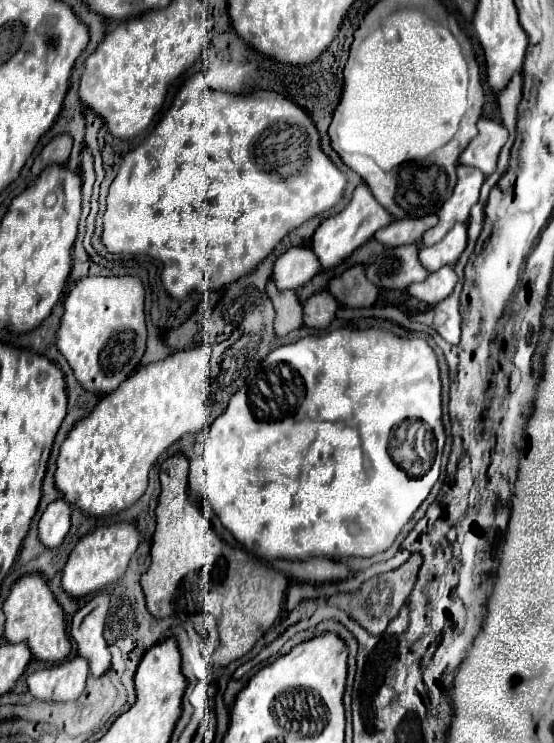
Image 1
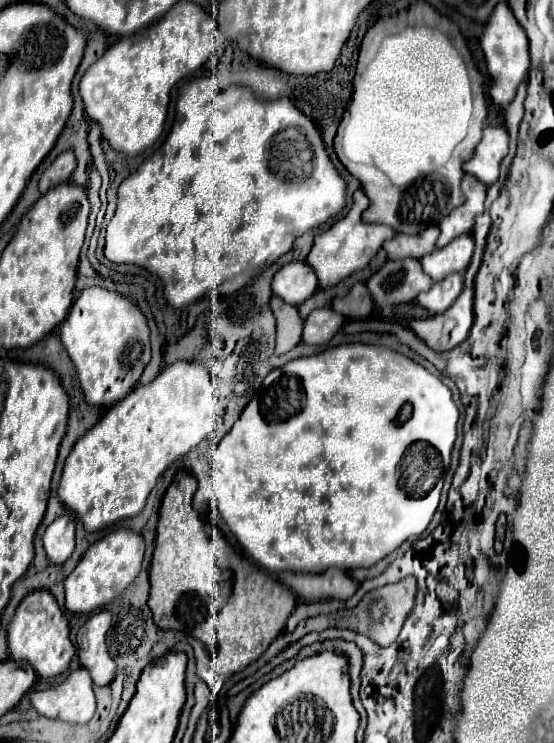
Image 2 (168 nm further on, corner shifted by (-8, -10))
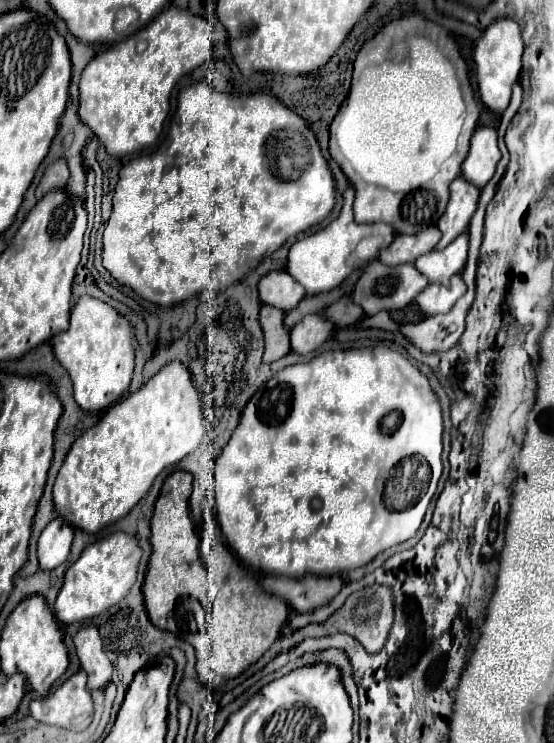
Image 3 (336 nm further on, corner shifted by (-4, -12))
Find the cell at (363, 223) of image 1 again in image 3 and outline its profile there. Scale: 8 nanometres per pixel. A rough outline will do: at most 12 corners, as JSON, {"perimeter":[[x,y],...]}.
{"perimeter":[[354,188],[340,216],[290,246],[286,272],[308,296],[336,288],[364,260],[360,240],[382,238],[388,224],[358,224]]}

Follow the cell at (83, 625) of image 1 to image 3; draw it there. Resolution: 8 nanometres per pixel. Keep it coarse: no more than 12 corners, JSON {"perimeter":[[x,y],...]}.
{"perimeter":[[94,626],[82,628],[76,654],[88,688],[104,688],[112,664]]}

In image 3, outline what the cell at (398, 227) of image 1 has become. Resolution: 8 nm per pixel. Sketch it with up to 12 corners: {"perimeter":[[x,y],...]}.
{"perimeter":[[430,226],[414,236],[396,234],[380,252],[390,266],[414,262],[434,250],[440,232]]}

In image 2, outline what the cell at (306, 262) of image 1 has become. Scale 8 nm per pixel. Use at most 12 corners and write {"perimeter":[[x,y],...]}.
{"perimeter":[[306,262],[286,264],[274,274],[272,292],[302,304],[318,290]]}

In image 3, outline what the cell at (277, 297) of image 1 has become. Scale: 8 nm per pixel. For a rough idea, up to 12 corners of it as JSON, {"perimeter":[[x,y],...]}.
{"perimeter":[[260,308],[264,362],[276,362],[290,352],[284,312]]}

